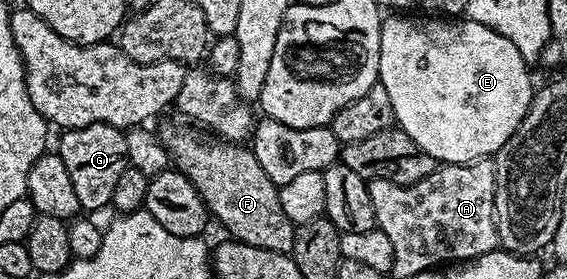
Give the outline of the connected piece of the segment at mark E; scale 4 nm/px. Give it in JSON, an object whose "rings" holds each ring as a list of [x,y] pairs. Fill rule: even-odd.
{"rings":[[[387,16],[383,20],[382,30],[380,31],[380,71],[378,72],[378,79],[384,87],[384,91],[388,91],[389,97],[392,99],[392,111],[397,128],[403,129],[408,135],[412,135],[412,139],[416,139],[416,143],[420,143],[420,147],[424,147],[424,151],[428,151],[428,155],[435,157],[439,163],[469,165],[472,161],[493,158],[494,154],[500,151],[500,147],[504,147],[504,143],[508,143],[508,139],[512,139],[516,127],[520,127],[528,107],[534,102],[536,85],[530,82],[530,73],[526,70],[525,59],[522,58],[525,57],[523,50],[518,49],[516,43],[504,39],[504,35],[500,35],[496,31],[469,19],[458,19],[451,23],[446,19],[418,19],[422,21],[413,21],[410,17],[413,16]]]}

